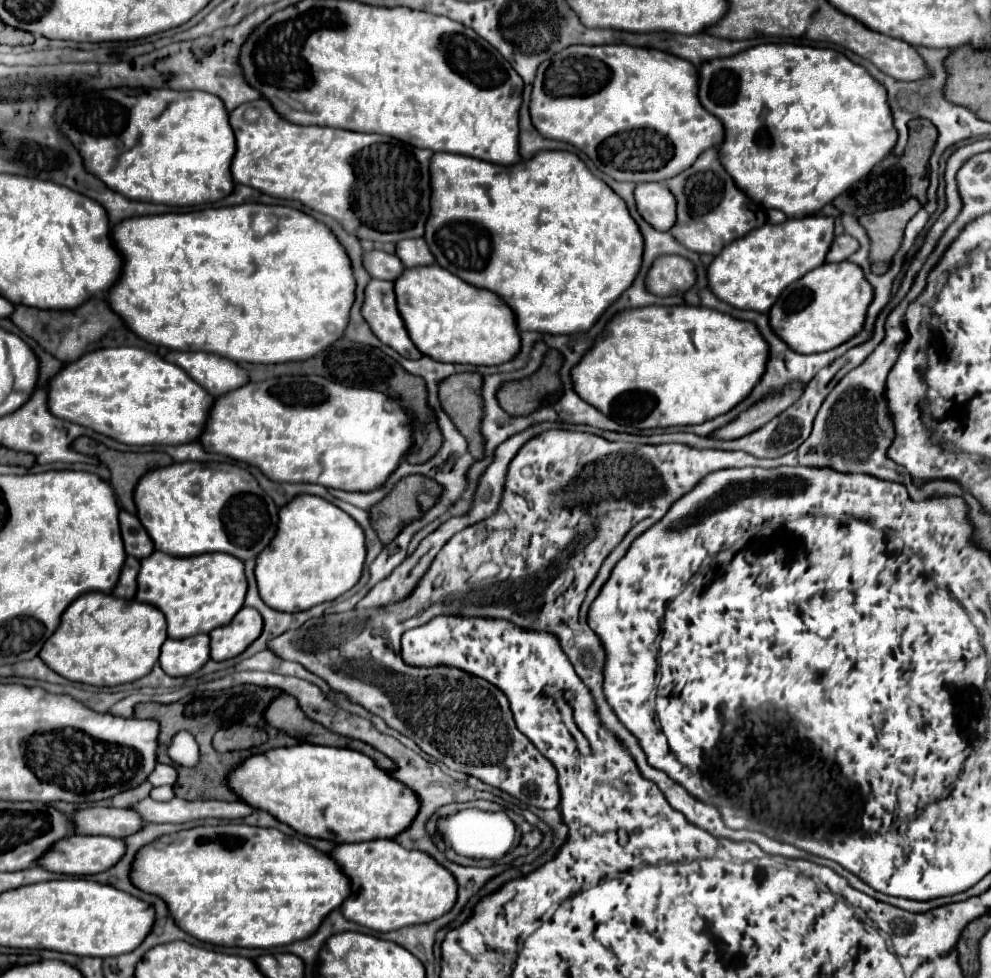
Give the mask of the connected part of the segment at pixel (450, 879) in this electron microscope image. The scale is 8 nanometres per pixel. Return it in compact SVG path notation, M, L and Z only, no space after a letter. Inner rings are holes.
M368 840L358 844L338 844L330 858L348 876L352 892L342 902L340 912L346 920L378 932L390 932L412 924L430 922L446 914L456 900L454 876L432 856L406 850L396 840Z

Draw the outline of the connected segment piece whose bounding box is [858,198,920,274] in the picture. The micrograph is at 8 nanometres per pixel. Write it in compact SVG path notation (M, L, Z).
M916 198L906 200L902 206L882 210L878 214L866 214L858 222L870 238L870 270L882 274L890 268L890 256L898 250L908 220L920 210Z

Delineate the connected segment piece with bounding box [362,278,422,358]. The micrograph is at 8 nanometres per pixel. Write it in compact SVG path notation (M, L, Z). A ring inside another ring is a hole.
M370 280L364 290L364 306L362 306L362 318L368 322L374 336L396 350L402 356L408 358L420 358L422 354L412 344L404 322L396 310L396 296L392 282L382 280Z

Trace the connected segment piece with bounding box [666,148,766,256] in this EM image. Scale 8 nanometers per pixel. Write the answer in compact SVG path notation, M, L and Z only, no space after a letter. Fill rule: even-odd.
M718 148L704 150L698 160L682 174L666 180L666 188L676 198L676 224L670 228L674 240L698 254L716 256L726 244L746 236L750 230L766 224L766 212L754 204L742 190L734 186L734 180L722 170L718 162Z

